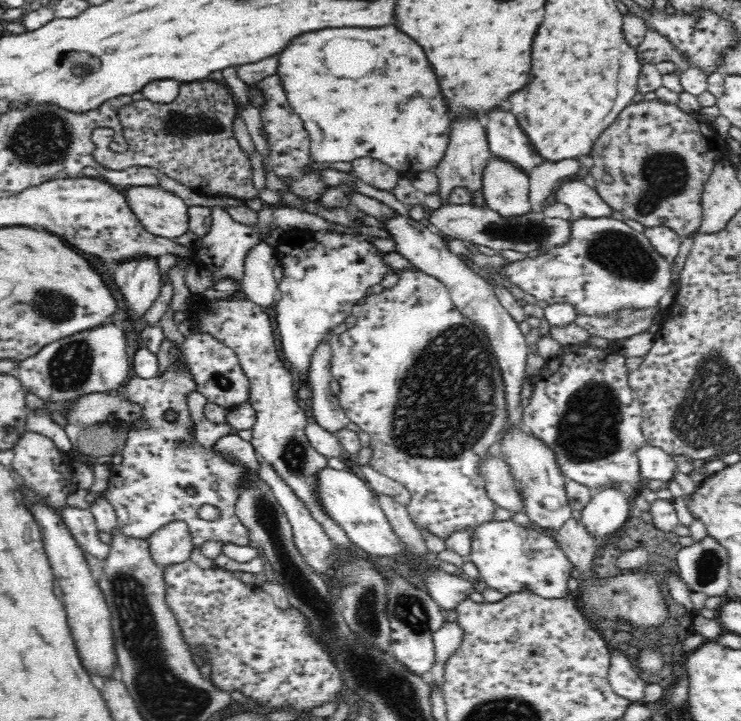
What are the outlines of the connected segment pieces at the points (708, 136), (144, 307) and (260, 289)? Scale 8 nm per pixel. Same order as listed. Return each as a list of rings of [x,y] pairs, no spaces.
[[[660,99],[627,104],[614,122],[598,137],[590,156],[594,159],[591,175],[596,179],[596,191],[625,219],[637,221],[644,227],[666,226],[681,238],[700,227],[703,218],[702,194],[716,159],[722,155],[718,134],[709,123],[695,113],[686,113],[674,103]]]
[[[144,254],[119,259],[114,263],[114,280],[118,285],[130,319],[146,314],[159,296],[162,282],[158,258]]]
[[[262,240],[256,246],[252,246],[244,256],[242,290],[250,300],[262,308],[274,308],[277,281],[272,272],[276,266],[278,258],[275,258],[273,246]]]

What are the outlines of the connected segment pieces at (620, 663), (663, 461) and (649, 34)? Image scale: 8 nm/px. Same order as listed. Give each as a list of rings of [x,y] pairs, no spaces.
[[[620,650],[610,652],[610,668],[607,680],[615,694],[630,700],[631,703],[642,702],[647,683],[640,678],[640,668]]]
[[[644,444],[637,450],[639,476],[646,484],[650,480],[665,482],[665,486],[674,479],[676,462],[661,448]]]
[[[652,28],[646,31],[643,41],[635,49],[642,64],[676,62],[676,58],[681,57],[678,47],[666,35]]]

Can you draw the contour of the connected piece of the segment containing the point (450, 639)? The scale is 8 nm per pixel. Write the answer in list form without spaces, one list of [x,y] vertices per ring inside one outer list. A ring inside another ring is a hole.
[[[458,621],[442,623],[442,626],[433,634],[433,643],[435,646],[435,662],[433,668],[428,673],[428,677],[440,688],[444,688],[445,665],[450,656],[460,646],[464,636],[464,629],[460,627]]]

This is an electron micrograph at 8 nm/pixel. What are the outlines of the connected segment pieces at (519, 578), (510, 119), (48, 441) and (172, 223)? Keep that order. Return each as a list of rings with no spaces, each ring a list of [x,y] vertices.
[[[511,519],[486,522],[474,528],[472,552],[468,560],[479,570],[487,586],[502,594],[532,593],[542,598],[566,598],[572,595],[568,580],[575,575],[574,563],[566,556],[557,539],[531,527],[524,528]]]
[[[496,105],[485,115],[488,116],[487,139],[492,155],[498,155],[508,161],[514,162],[514,164],[522,167],[527,172],[528,176],[530,176],[529,170],[534,165],[546,161],[542,160],[542,158],[538,158],[538,156],[534,154],[534,148],[526,142],[526,136],[524,136],[523,132],[520,132],[520,127],[517,125],[514,116],[512,116],[510,112],[503,110],[500,106]]]
[[[25,432],[12,449],[14,451],[12,470],[22,477],[25,486],[37,491],[40,498],[53,507],[59,510],[66,508],[68,495],[78,488],[72,480],[73,471],[68,453],[60,451],[53,439],[46,435],[30,432]]]
[[[128,186],[124,190],[131,214],[148,232],[178,238],[188,228],[188,206],[182,198],[162,186]]]

